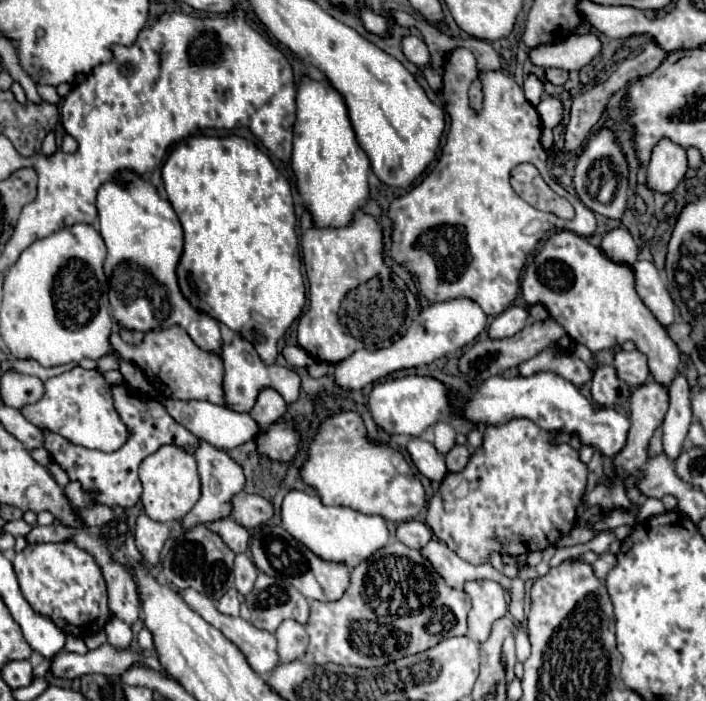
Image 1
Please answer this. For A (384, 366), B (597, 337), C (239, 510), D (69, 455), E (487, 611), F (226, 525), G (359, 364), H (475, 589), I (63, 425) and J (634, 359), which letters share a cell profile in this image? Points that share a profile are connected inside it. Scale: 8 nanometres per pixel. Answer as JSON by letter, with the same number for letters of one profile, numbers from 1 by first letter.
{"A":1,"B":2,"C":3,"D":4,"E":5,"F":6,"G":1,"H":5,"I":7,"J":8}

